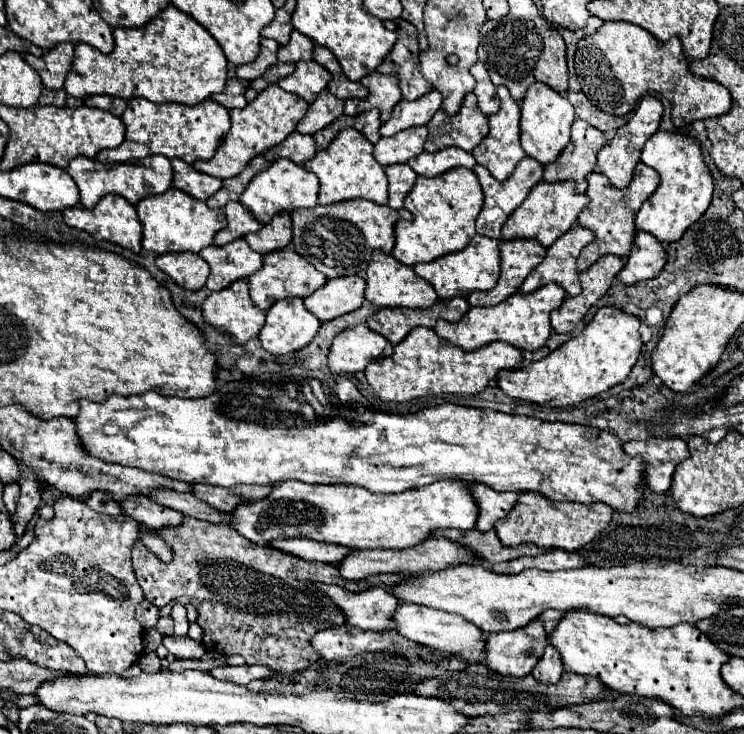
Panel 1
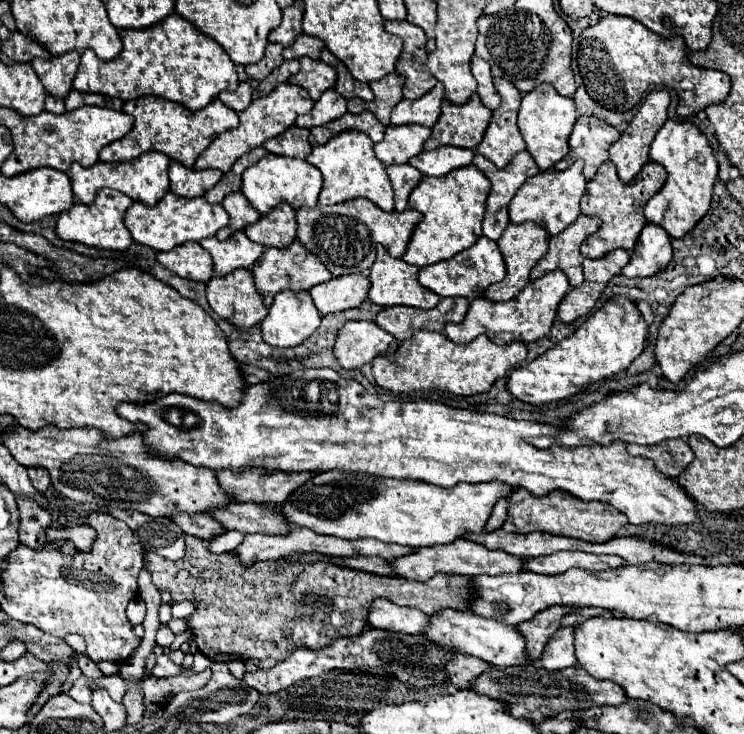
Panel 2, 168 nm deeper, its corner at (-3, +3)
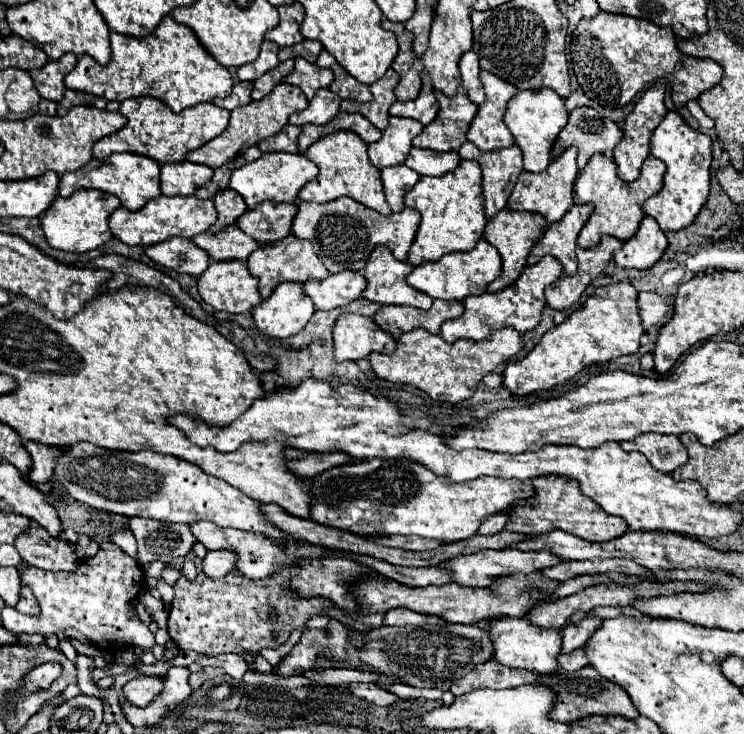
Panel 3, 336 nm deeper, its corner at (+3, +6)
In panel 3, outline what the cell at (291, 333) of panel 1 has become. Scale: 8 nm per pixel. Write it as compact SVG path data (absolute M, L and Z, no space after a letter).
M280 283L280 285L272 291L272 295L270 295L266 301L262 301L260 305L256 305L254 311L252 311L254 321L256 321L256 327L258 327L262 333L266 333L266 335L270 335L270 337L278 337L278 339L292 337L292 335L300 333L300 331L306 327L306 323L310 321L312 313L314 313L314 303L312 303L312 299L302 291L302 285L300 285L300 283Z

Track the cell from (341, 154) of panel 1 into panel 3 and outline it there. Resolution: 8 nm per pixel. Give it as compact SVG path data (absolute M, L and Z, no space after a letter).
M336 131L332 135L326 135L322 139L318 139L314 145L310 145L310 149L306 151L306 157L312 159L320 173L316 179L312 179L300 193L298 199L300 201L316 201L316 203L326 203L338 197L350 197L382 215L390 215L390 207L386 203L384 197L384 189L382 189L382 179L380 179L380 171L370 163L368 155L366 155L366 143L360 141L360 137L352 131Z

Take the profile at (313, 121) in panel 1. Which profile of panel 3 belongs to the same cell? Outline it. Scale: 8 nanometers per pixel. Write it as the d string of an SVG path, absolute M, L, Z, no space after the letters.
M320 89L304 111L298 111L290 117L290 123L292 125L306 125L306 123L324 125L324 123L332 121L334 115L338 113L340 101L342 99L336 97L336 93L332 93L330 89Z

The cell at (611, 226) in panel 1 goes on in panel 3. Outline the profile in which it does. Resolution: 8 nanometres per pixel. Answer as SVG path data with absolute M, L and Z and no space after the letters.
M612 153L592 155L590 161L586 163L586 167L578 173L578 179L574 183L574 201L576 203L590 203L590 201L594 203L594 213L590 215L590 221L582 227L582 231L578 235L578 245L584 249L596 247L602 235L612 235L620 241L628 241L636 233L636 229L644 217L642 203L662 189L664 173L666 173L664 161L650 155L642 165L640 177L632 183L626 183L616 173L616 163L614 163Z

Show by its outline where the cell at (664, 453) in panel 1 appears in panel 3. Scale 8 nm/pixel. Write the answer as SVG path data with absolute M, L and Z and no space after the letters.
M642 433L620 445L624 451L638 451L646 455L650 465L664 473L672 473L674 469L688 461L688 453L676 435Z

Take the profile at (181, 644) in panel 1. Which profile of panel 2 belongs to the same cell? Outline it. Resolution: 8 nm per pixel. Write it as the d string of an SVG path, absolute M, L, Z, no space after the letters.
M162 626L158 632L156 632L156 642L158 642L158 646L162 646L162 648L168 648L172 642L174 642L174 632L168 628L168 626Z

